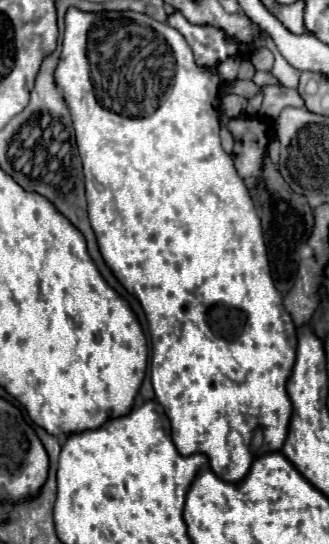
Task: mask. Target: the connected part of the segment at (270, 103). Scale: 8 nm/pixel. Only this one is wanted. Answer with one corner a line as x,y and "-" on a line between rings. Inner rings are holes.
264,86
264,102
262,102
262,116
276,118
286,106
302,108
304,100
300,98
296,88
284,88
284,86

